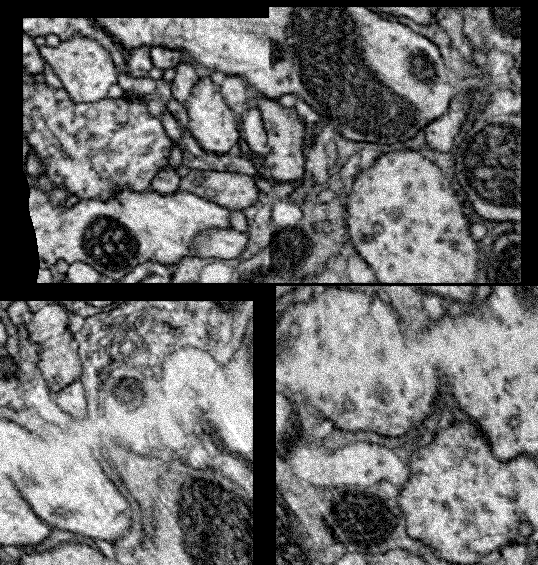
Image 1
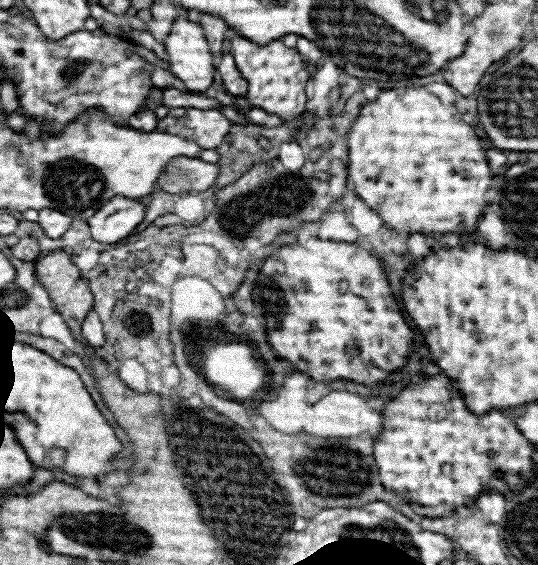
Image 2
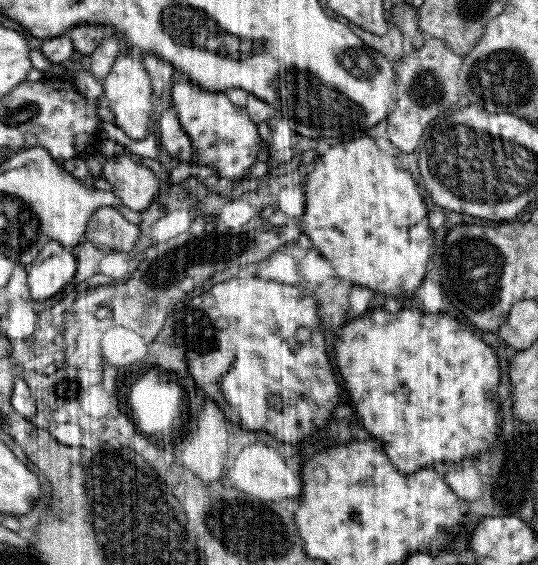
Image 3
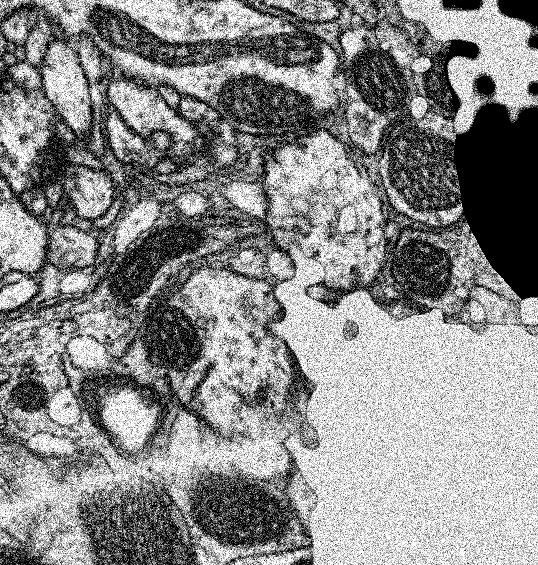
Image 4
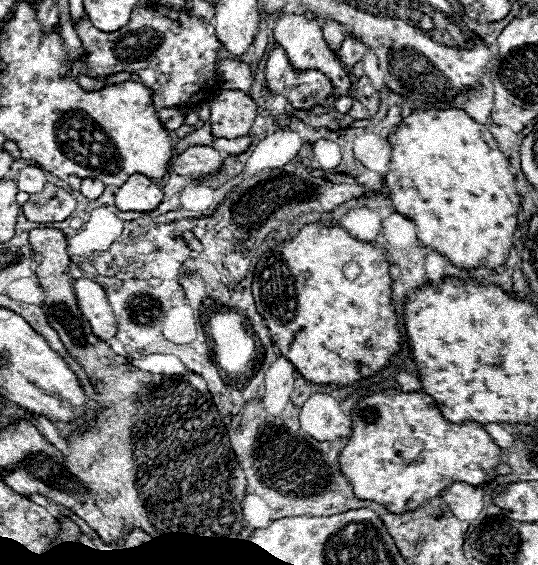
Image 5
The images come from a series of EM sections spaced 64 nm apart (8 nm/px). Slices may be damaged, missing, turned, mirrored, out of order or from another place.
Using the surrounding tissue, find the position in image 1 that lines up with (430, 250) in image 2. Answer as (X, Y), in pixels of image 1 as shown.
(439, 306)

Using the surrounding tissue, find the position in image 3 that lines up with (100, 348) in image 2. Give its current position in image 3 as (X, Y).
(31, 417)

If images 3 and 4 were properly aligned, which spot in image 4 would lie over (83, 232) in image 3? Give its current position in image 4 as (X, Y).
(49, 262)

